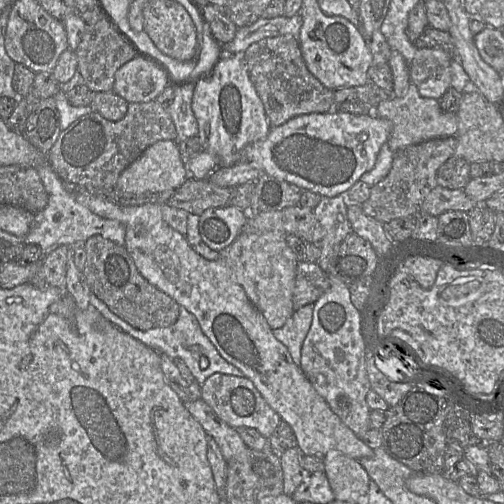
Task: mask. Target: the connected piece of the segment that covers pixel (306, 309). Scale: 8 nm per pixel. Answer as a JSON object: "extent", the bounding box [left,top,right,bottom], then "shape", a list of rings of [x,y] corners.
{"extent":[272,303,314,366],"shape":[[[309,303],[294,311],[282,327],[272,330],[275,338],[286,346],[297,366],[300,366],[302,345],[312,323],[313,310],[314,303]]]}

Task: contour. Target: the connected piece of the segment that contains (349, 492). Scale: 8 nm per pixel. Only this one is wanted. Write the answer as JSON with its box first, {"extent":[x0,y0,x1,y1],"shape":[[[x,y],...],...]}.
{"extent":[323,450,370,503],"shape":[[[331,450],[323,457],[325,474],[333,491],[335,500],[357,503],[357,500],[367,494],[370,477],[358,460],[353,459],[338,450]]]}

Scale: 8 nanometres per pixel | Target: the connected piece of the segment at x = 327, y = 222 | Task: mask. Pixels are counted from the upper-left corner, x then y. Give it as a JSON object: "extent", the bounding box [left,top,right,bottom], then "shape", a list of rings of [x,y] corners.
{"extent":[313,194,352,273],"shape":[[[344,194],[335,197],[322,197],[313,209],[324,229],[324,237],[318,243],[321,255],[317,260],[320,268],[328,273],[329,264],[336,256],[340,243],[352,232],[347,217],[348,200]]]}

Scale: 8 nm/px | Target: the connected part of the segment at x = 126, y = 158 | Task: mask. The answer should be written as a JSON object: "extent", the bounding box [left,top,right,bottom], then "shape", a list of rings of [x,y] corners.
{"extent":[47,101,177,190],"shape":[[[157,101],[128,103],[127,113],[118,121],[110,121],[97,111],[86,114],[61,130],[47,153],[47,161],[69,186],[86,190],[110,190],[116,187],[120,174],[150,145],[177,136],[173,120]]]}

